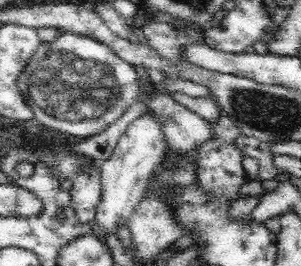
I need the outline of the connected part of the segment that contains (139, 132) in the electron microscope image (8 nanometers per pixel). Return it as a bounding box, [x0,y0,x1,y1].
[93,112,164,237]

